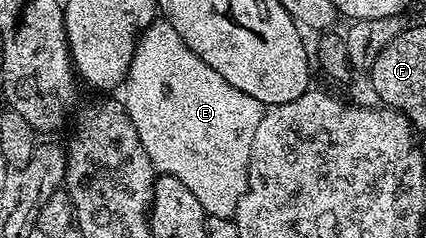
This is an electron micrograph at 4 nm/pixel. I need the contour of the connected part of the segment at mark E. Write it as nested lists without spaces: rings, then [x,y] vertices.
[[[159,18],[148,24],[139,33],[139,38],[135,42],[135,50],[131,53],[131,65],[127,71],[127,79],[121,85],[122,92],[121,103],[127,109],[129,118],[141,138],[143,148],[149,154],[149,158],[156,169],[162,175],[177,178],[185,186],[189,186],[189,190],[193,190],[193,194],[197,194],[197,202],[201,202],[203,211],[207,213],[208,217],[234,217],[239,205],[239,199],[243,197],[243,191],[247,189],[247,163],[249,162],[251,147],[253,146],[253,134],[257,134],[257,122],[261,122],[265,105],[257,102],[257,98],[249,98],[249,94],[241,94],[241,90],[237,90],[237,86],[229,86],[229,82],[225,82],[225,78],[221,78],[221,74],[217,74],[217,70],[205,66],[205,62],[201,62],[201,58],[197,58],[197,54],[193,54],[193,50],[189,50],[189,46],[185,46],[181,34],[177,34],[177,30],[173,30],[171,24]]]

